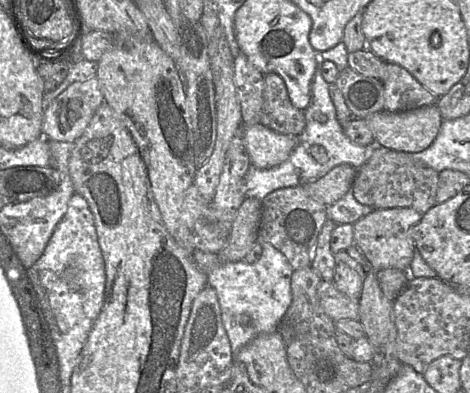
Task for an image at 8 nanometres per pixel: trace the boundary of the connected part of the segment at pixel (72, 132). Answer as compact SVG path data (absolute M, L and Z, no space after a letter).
M96 77L70 84L43 111L42 135L47 140L75 142L89 125L104 98Z

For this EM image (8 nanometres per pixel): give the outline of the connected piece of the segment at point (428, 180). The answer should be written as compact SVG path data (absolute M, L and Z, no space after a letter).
M374 146L368 160L358 169L352 186L353 196L374 209L412 208L421 214L437 204L439 172L413 160L410 153Z

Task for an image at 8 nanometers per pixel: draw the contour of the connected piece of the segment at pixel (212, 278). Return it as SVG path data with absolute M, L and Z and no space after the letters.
M258 240L262 247L260 258L252 264L244 260L224 262L218 254L195 251L195 263L206 273L207 285L215 289L221 311L221 319L231 345L233 357L250 341L262 334L270 334L279 330L280 322L292 302L291 277L294 272L286 257L269 242Z

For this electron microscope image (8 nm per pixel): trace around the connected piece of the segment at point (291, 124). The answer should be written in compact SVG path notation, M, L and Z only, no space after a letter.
M267 73L264 82L260 123L280 134L299 135L305 128L305 116L292 105L283 79Z

